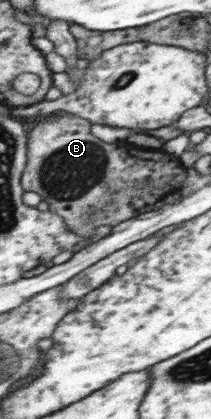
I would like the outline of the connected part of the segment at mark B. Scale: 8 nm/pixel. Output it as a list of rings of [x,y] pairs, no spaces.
[[[69,113],[57,115],[57,117],[49,119],[49,121],[39,122],[29,131],[29,161],[28,167],[25,168],[25,173],[22,177],[24,191],[35,191],[39,193],[49,205],[50,211],[57,213],[59,217],[63,217],[68,227],[74,233],[78,233],[83,237],[92,237],[96,234],[97,227],[91,227],[89,225],[91,223],[91,215],[86,212],[91,211],[91,207],[105,204],[103,195],[115,183],[115,177],[117,179],[123,179],[123,181],[129,181],[133,169],[145,169],[147,167],[147,159],[153,161],[153,167],[165,167],[165,173],[169,177],[175,175],[175,169],[179,169],[179,166],[181,166],[181,173],[183,173],[183,168],[185,168],[181,165],[179,157],[175,154],[169,154],[162,149],[148,150],[124,141],[105,143],[91,133],[91,124],[89,120]]]

